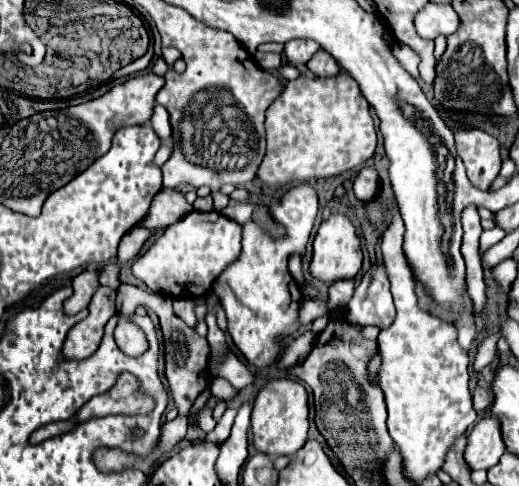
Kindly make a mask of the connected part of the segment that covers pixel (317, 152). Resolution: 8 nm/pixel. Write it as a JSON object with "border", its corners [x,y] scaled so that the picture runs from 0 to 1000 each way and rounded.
{"border":[[[665,150],[645,158],[580,154],[568,167],[553,167],[545,191],[514,224],[511,261],[514,261],[514,319],[499,340],[495,368],[518,389],[541,389],[565,377],[595,377],[599,368],[630,368],[657,360],[661,352],[672,352],[715,327],[726,302],[726,274],[711,233],[711,212],[696,195],[692,175]]]}

